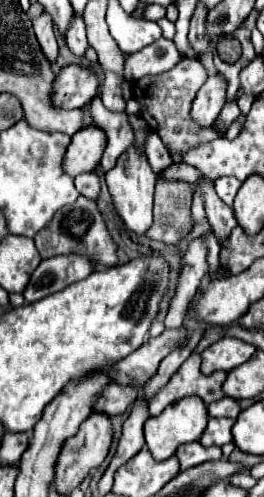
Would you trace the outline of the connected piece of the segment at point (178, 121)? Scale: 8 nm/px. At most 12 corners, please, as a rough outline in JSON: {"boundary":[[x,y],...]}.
{"boundary":[[198,59],[132,81],[140,117],[182,163],[188,147],[224,135],[192,127],[208,79]]}

